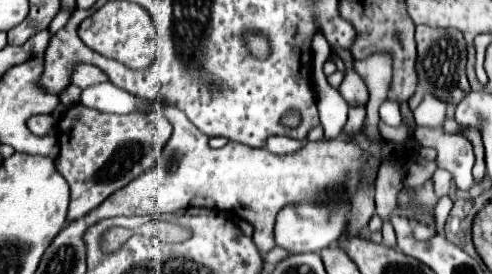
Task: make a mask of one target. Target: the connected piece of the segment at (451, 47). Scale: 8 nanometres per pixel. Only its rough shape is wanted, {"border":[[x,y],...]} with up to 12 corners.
{"border":[[417,25],[419,89],[445,103],[469,91],[457,29]]}

